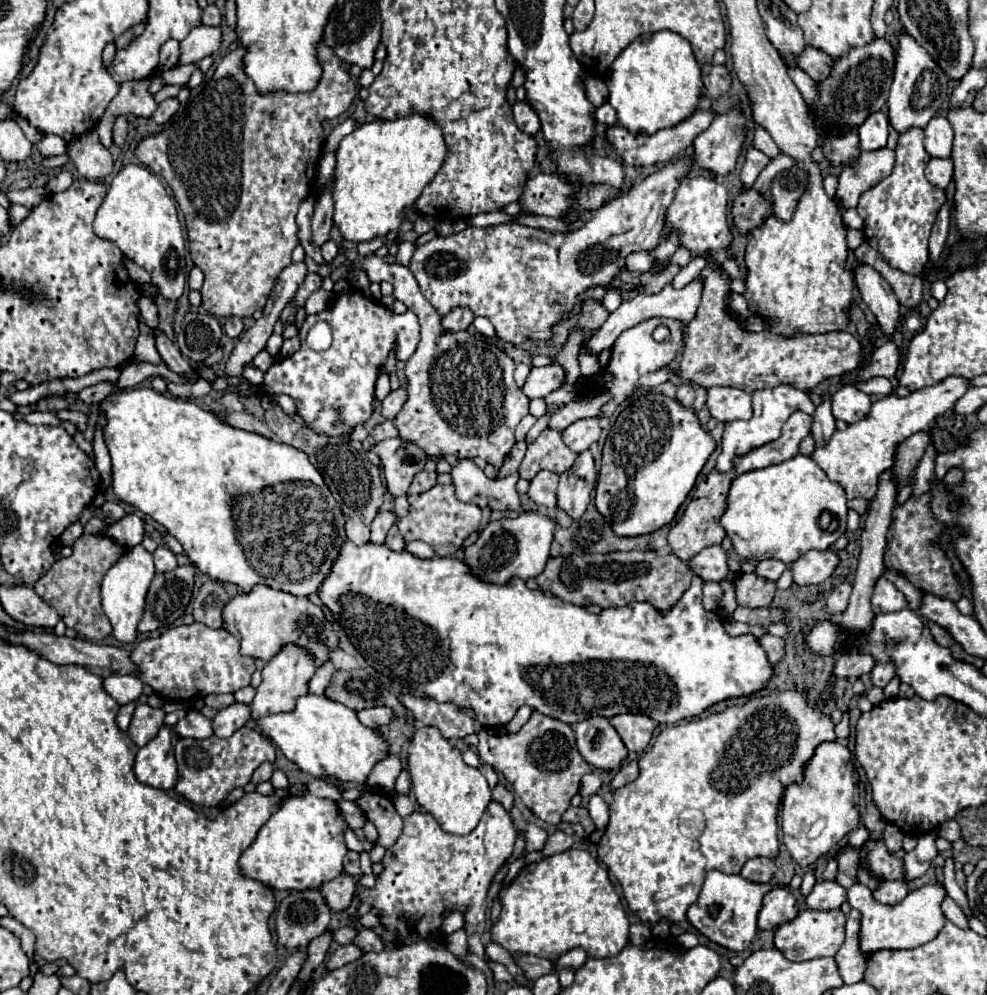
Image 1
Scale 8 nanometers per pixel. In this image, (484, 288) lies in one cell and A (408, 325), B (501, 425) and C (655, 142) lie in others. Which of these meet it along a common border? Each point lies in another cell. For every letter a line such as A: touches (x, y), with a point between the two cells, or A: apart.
A: apart
B: touches (422, 294)
C: touches (674, 160)

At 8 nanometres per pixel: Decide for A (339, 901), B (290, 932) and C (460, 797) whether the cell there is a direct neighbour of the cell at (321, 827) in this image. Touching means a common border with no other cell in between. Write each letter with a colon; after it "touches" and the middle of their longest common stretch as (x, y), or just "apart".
A: touches (332, 879)
B: touches (302, 890)
C: apart

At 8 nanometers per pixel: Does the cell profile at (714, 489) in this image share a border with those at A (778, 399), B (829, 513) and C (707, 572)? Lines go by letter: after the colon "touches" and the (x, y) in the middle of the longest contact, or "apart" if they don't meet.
A: touches (723, 471)
B: touches (725, 507)
C: touches (702, 549)

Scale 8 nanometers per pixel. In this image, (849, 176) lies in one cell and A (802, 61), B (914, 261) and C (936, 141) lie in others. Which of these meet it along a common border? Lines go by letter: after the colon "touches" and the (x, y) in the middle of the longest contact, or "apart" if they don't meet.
A: apart
B: touches (879, 181)
C: apart

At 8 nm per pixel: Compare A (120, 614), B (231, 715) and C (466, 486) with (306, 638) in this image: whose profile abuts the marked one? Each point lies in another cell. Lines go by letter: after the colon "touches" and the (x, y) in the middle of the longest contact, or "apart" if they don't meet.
A: apart
B: apart
C: apart

